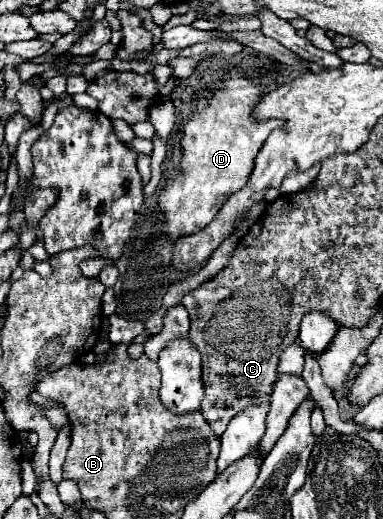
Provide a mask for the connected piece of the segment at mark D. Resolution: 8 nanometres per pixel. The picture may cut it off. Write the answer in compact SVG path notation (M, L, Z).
M228 66L224 90L216 92L208 108L194 114L184 126L184 136L180 142L184 152L180 162L182 176L168 182L158 198L158 206L166 214L166 224L162 226L164 234L176 240L180 236L188 236L206 228L226 202L226 196L246 186L246 178L254 168L254 158L262 148L262 142L274 128L282 126L274 120L256 122L250 116L252 106L258 102L262 92L262 84L256 84L244 76L238 66Z

